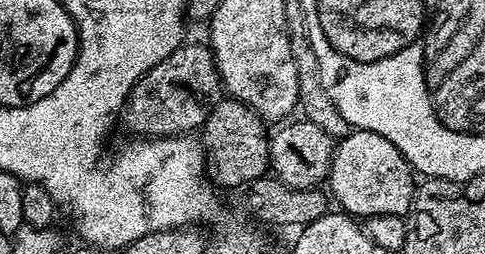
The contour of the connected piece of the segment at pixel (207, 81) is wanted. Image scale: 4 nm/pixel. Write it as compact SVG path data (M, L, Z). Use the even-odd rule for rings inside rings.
M182 43L167 58L147 70L143 78L129 91L129 98L123 109L123 124L138 137L179 136L200 129L213 107L223 99L221 75L208 43Z

